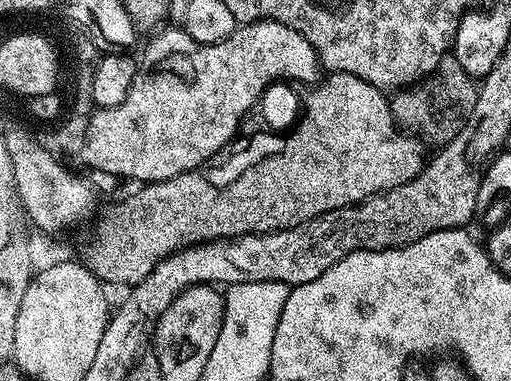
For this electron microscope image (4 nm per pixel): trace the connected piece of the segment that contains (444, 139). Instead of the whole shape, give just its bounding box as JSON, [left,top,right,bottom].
[389,55,478,147]

